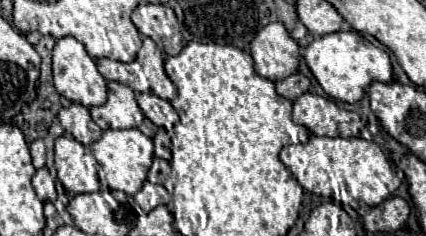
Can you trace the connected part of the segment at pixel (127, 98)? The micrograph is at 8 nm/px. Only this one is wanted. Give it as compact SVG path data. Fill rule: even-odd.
M108 82L108 100L102 106L90 108L92 120L102 128L138 128L144 114L136 102L134 92L118 82Z

